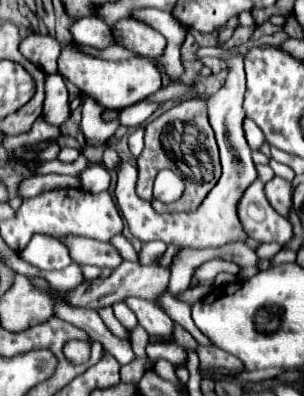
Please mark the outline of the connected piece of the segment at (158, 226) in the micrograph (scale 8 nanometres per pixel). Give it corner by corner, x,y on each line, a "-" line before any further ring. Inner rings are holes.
201,47
197,51
197,59
201,60
205,57
219,57
228,65
228,74
226,81
222,85
222,89
216,95
196,95
194,99
204,99
208,103
209,123
216,133
216,141
220,147
220,161
222,161
222,177
218,179
216,187
208,193
208,197
202,201
202,205
192,211
192,213
156,213
152,209
152,205
144,199
140,199
134,191
134,183
136,183
136,167
120,161
118,163
118,183
116,183
116,205
122,211
122,217
126,217
126,223
130,227
130,233
134,237
138,237
140,241
148,243
148,241
164,241
166,245
178,245
178,247
192,247
192,249
206,249
206,247
220,247
226,243
238,243
238,241
246,241
246,233
244,227
240,225
238,213
236,213
236,205
240,203
240,197
244,195
244,189
248,189
248,185
258,177
256,165
252,161
252,149
246,143
244,137
244,129
242,129
242,121
244,121
244,109
242,109
242,101
244,101
244,91
246,91
246,81
244,81
244,63
242,63
242,55
234,53
232,49
222,49
215,47

